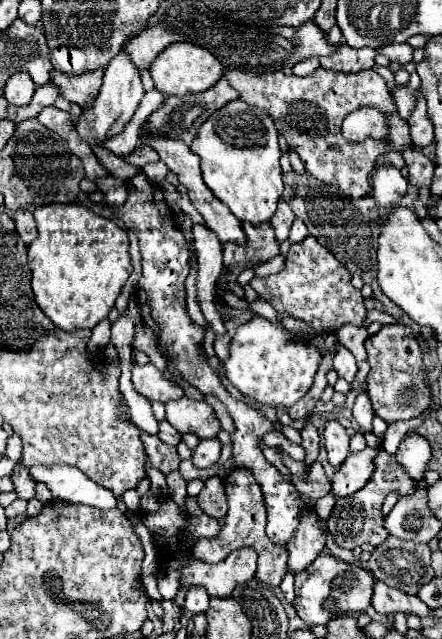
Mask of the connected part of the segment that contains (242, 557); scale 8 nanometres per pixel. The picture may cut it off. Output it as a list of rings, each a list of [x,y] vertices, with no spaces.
[[[251,547],[229,555],[217,565],[209,565],[189,557],[189,561],[181,567],[180,583],[181,587],[201,585],[211,597],[229,597],[239,583],[255,577],[255,569],[257,553]]]

